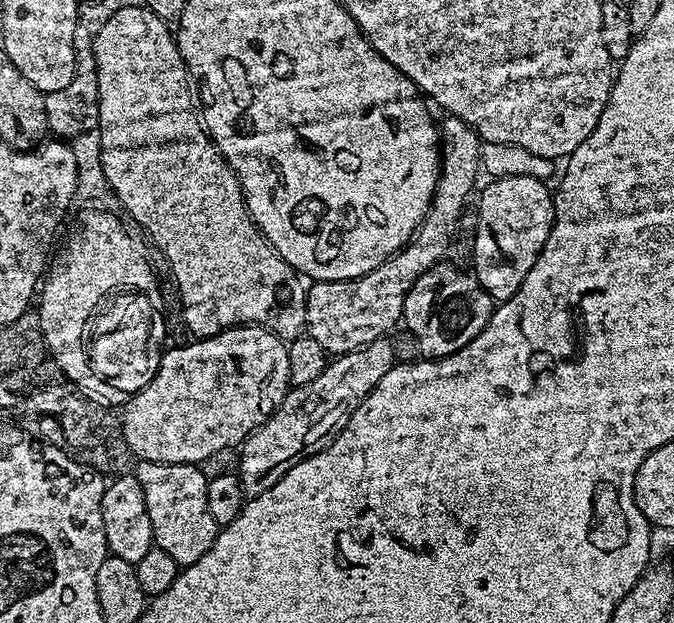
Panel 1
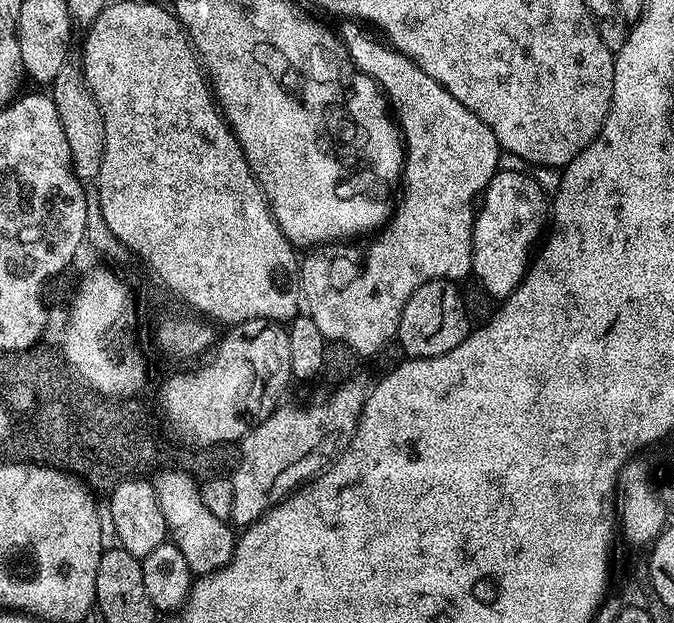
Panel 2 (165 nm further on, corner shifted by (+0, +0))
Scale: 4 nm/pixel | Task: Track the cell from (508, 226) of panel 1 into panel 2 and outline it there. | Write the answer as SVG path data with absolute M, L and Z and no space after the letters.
M524 170L497 171L482 193L482 203L472 225L471 275L476 276L477 282L490 295L497 296L500 302L524 281L524 273L530 267L530 257L541 239L540 231L546 228L546 193L527 174Z

